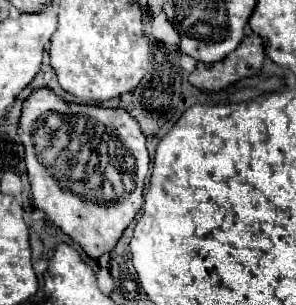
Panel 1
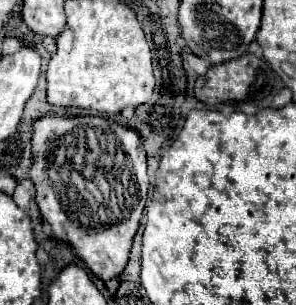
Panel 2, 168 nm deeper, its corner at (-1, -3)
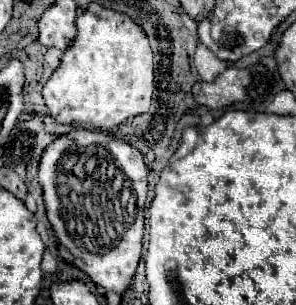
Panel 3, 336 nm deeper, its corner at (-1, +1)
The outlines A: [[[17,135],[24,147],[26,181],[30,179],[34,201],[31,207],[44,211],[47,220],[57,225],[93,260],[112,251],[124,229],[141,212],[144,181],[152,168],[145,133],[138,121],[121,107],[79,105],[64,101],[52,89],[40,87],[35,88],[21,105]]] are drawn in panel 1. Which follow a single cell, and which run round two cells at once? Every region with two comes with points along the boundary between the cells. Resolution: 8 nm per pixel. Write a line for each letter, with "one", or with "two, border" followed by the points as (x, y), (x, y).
A: one

